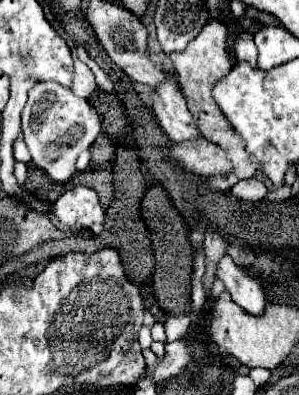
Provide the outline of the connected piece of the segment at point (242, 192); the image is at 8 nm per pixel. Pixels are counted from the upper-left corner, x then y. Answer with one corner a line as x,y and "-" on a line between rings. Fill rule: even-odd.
247,178
247,180
239,180
233,188
231,194
237,200
245,200
245,202
261,202
267,196
267,186
263,180
259,178

